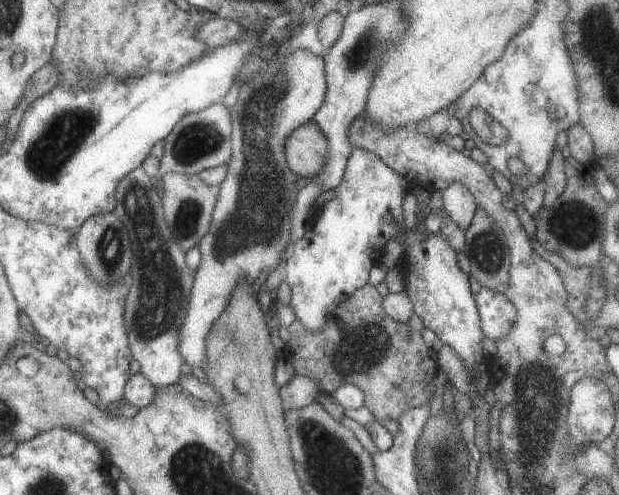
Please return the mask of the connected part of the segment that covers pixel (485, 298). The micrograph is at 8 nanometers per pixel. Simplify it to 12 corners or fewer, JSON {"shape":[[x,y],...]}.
{"shape":[[503,293],[473,298],[484,337],[503,338],[517,316]]}

